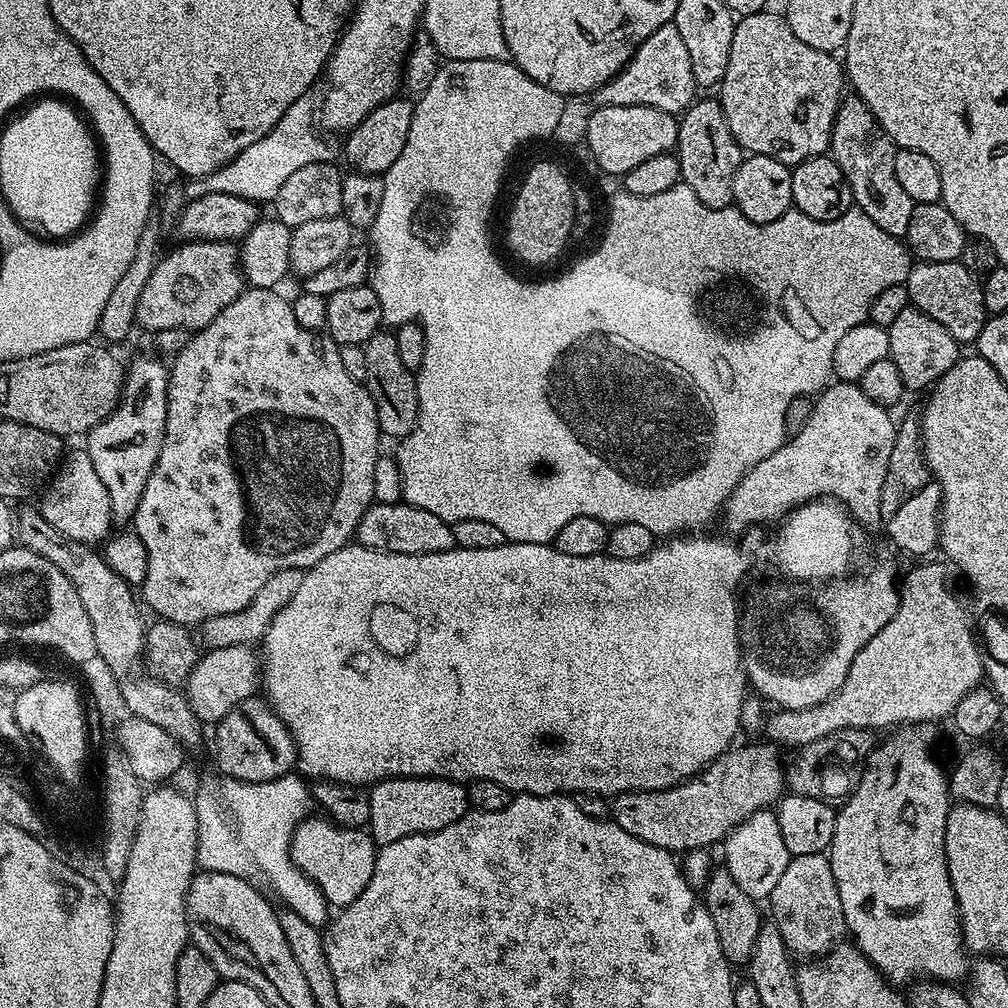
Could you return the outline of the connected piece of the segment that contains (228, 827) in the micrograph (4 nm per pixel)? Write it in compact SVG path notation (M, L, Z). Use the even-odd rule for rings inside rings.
M215 774L208 776L196 788L194 803L198 818L198 842L196 843L196 863L205 872L221 872L242 877L244 880L259 882L265 880L272 892L284 903L289 912L298 914L310 922L310 926L323 929L330 920L328 899L318 890L318 886L302 870L296 868L292 860L292 835L304 820L309 819L314 801L309 785L299 775L289 774L274 778L270 782L242 782L232 776Z

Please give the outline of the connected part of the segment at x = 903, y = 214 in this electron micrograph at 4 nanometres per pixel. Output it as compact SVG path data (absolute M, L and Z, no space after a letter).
M855 94L845 95L840 102L832 127L830 155L832 161L842 170L844 180L850 186L855 207L874 218L877 226L882 226L886 234L897 238L907 237L910 214L914 207L910 194L902 190L894 175L894 158L897 147L882 130L874 114Z

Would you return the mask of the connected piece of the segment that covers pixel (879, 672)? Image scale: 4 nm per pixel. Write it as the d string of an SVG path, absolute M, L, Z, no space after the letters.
M920 562L917 564L920 564L917 566L917 568L912 568L909 570L908 573L903 573L902 576L902 583L899 585L900 589L900 601L898 602L898 610L894 614L894 618L890 618L890 622L886 622L886 626L882 626L882 630L878 630L878 634L874 634L874 638L870 638L870 642L866 642L866 646L862 646L862 650L858 650L858 654L854 658L854 662L850 664L850 674L846 674L846 682L842 682L842 686L834 695L832 695L830 698L826 698L826 702L818 702L818 706L806 706L805 708L780 708L779 710L776 710L776 713L773 714L772 717L769 718L768 721L764 724L764 732L769 741L773 745L779 746L781 749L784 748L792 748L791 750L798 750L802 746L806 746L810 742L818 742L818 738L826 738L826 734L834 734L838 730L846 730L847 728L859 728L861 730L877 730L876 728L888 728L887 730L895 729L897 726L911 726L913 724L932 724L933 722L937 722L936 720L940 720L943 718L951 717L952 713L956 711L956 707L958 706L958 702L962 702L962 698L966 698L966 694L970 694L970 690L974 687L977 687L985 679L984 674L984 658L982 655L982 648L981 645L976 645L976 636L974 633L972 633L972 624L970 621L968 621L968 612L966 609L964 609L964 604L962 601L959 600L958 597L956 597L956 592L954 589L952 589L952 580L950 577L948 577L948 572L946 569L943 568L940 564L922 564L926 562Z

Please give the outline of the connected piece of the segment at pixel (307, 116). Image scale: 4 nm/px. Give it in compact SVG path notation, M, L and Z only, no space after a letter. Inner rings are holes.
M311 95L298 98L286 114L258 142L246 146L233 158L232 162L220 169L218 173L219 191L226 194L238 194L238 198L255 200L257 202L275 201L278 190L282 190L282 182L290 178L302 166L310 166L310 162L326 162L327 160L335 161L338 156L338 144L335 144L318 127L318 104L312 101ZM316 124L317 128L316 129ZM324 136L325 137L324 137Z

